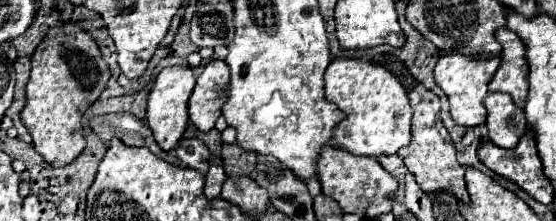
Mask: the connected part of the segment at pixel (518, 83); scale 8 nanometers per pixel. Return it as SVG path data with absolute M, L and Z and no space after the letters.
M499 28L495 38L501 44L501 64L495 78L489 82L491 92L507 92L519 108L525 108L525 98L529 90L529 64L525 58L525 44L519 36L507 28Z

